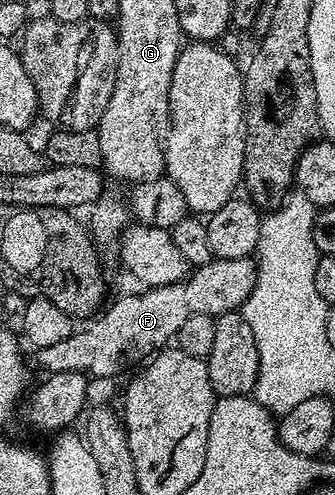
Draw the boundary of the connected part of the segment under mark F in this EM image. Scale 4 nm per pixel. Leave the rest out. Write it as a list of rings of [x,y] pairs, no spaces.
[[[251,257],[242,259],[220,260],[213,258],[204,265],[197,266],[182,281],[174,284],[151,286],[143,290],[140,295],[126,295],[116,300],[110,307],[103,310],[100,316],[85,318],[68,338],[63,342],[52,343],[35,352],[39,365],[47,374],[88,372],[92,377],[110,377],[116,371],[116,361],[122,353],[136,347],[142,351],[154,351],[169,344],[176,336],[181,324],[193,315],[210,315],[217,317],[220,314],[235,312],[241,308],[248,295],[251,294],[258,279],[257,262]]]

